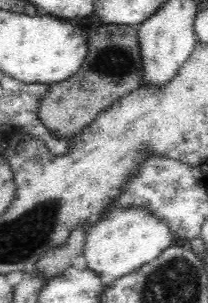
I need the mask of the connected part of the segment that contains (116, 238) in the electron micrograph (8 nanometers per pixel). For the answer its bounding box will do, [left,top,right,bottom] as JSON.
[83,207,174,282]

